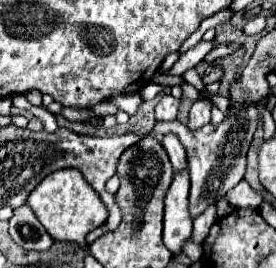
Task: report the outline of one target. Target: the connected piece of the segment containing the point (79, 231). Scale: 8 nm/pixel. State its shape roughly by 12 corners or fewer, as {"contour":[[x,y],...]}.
{"contour":[[81,171],[47,175],[29,207],[55,241],[83,249],[107,209]]}

